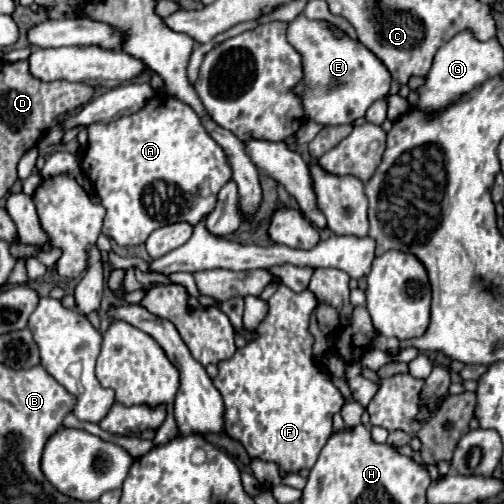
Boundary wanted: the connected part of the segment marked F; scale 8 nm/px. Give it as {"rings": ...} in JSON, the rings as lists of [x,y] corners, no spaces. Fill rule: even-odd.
{"rings":[[[280,285],[268,299],[268,313],[254,329],[254,337],[230,359],[218,363],[216,389],[224,397],[224,429],[238,439],[250,457],[276,463],[286,473],[310,469],[332,435],[332,417],[340,413],[344,397],[314,355],[310,319],[316,309],[312,291],[294,293]]]}

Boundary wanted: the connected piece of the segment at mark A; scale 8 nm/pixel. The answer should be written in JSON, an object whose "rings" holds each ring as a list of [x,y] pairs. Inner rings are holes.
{"rings":[[[156,95],[144,109],[120,117],[112,123],[96,123],[88,127],[88,149],[82,155],[82,171],[90,179],[100,197],[106,217],[102,233],[114,239],[120,247],[144,243],[154,229],[164,225],[174,225],[176,221],[188,221],[188,225],[198,225],[216,207],[218,191],[232,179],[232,167],[224,149],[208,135],[198,115],[170,95]]]}

